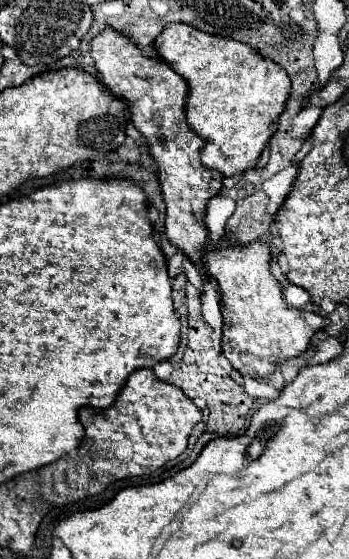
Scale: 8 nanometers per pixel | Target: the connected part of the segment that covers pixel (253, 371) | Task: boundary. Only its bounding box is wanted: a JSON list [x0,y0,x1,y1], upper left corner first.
[89,28,327,380]

